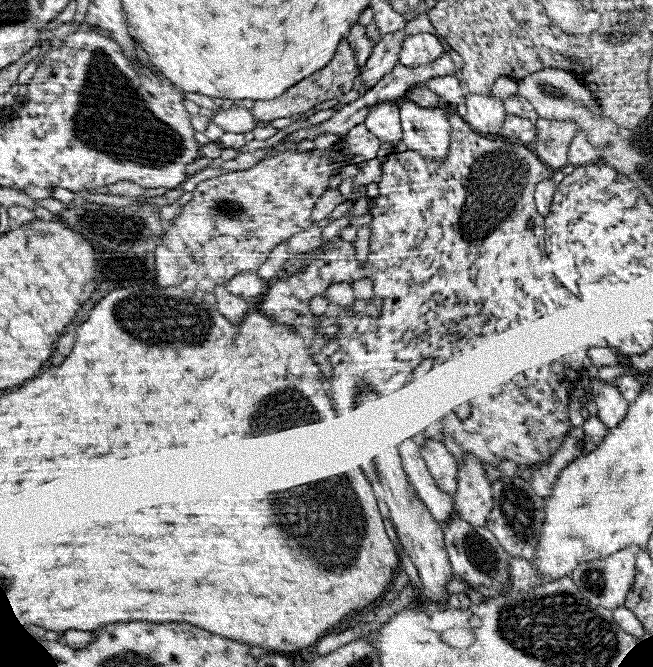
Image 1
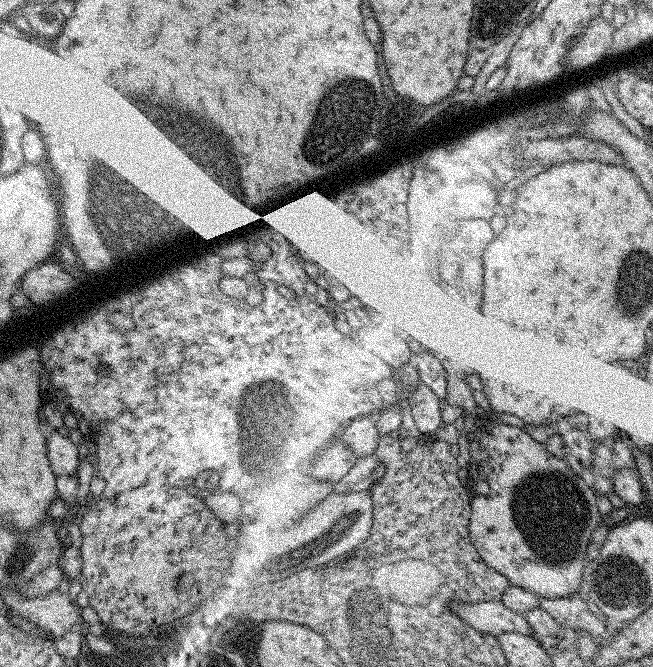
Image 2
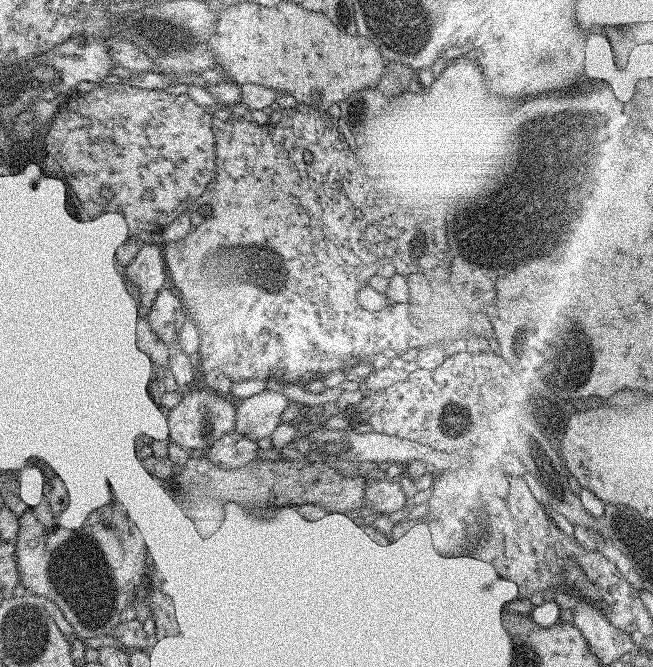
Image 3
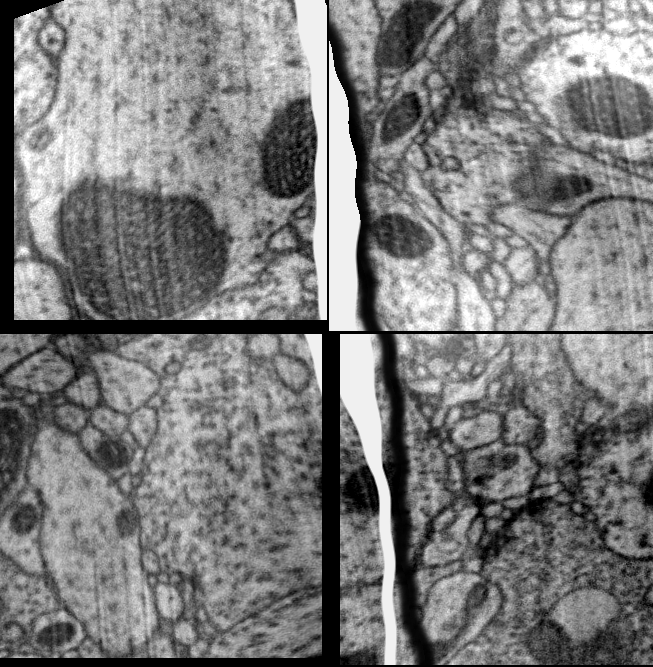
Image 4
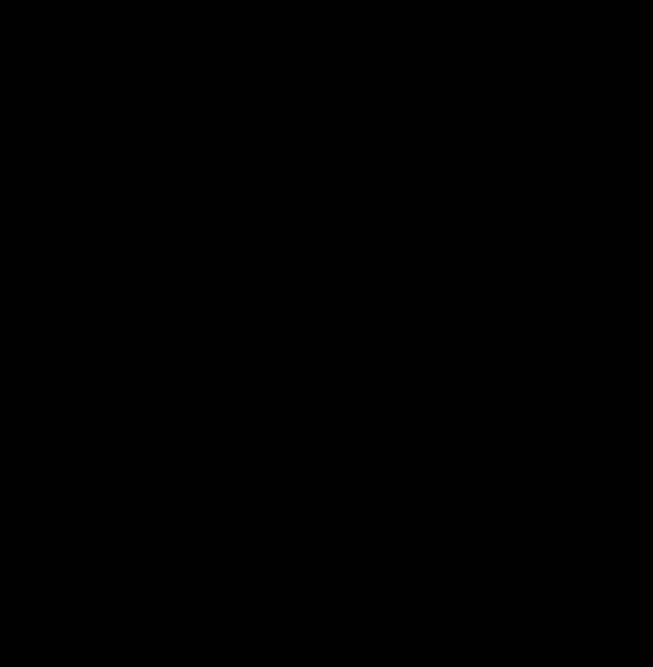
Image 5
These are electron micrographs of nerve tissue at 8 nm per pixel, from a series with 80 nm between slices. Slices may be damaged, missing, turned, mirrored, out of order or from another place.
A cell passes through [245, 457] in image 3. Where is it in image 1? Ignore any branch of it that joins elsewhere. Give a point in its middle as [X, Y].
[382, 59]

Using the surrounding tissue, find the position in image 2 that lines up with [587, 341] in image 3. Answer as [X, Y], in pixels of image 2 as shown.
[331, 77]

